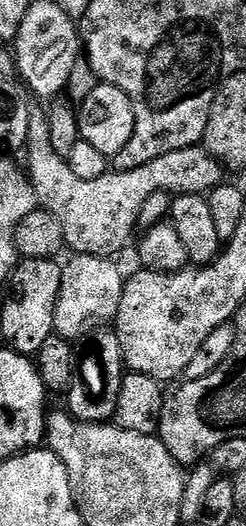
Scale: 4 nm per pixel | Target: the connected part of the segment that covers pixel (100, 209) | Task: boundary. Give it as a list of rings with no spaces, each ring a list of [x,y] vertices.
[[[43,111],[31,113],[28,122],[27,152],[26,175],[32,184],[37,205],[54,218],[58,218],[58,222],[62,226],[65,245],[69,249],[73,248],[71,251],[81,256],[119,257],[119,252],[131,242],[132,231],[137,231],[142,206],[146,202],[146,198],[150,198],[150,194],[167,192],[173,198],[177,196],[204,196],[225,183],[226,169],[224,165],[219,164],[202,146],[197,146],[182,150],[170,150],[170,154],[162,154],[162,158],[154,158],[154,162],[146,162],[146,166],[137,166],[135,170],[126,170],[125,172],[109,170],[105,176],[98,178],[95,184],[91,184],[78,178],[78,174],[74,174],[70,170],[65,157],[54,154],[54,146],[50,146],[48,117]]]

